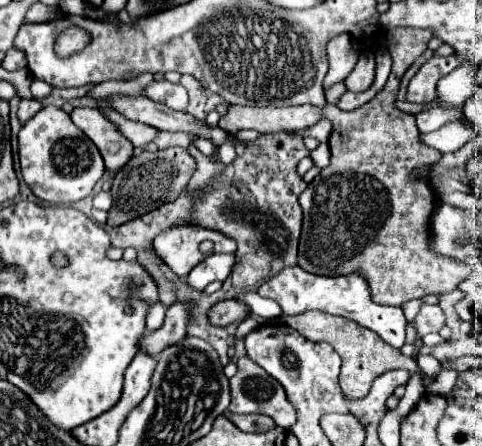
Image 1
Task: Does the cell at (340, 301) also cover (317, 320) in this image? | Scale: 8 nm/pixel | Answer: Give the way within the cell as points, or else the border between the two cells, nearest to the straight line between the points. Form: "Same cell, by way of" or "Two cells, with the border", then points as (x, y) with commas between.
Two cells, with the border (282, 314), (298, 315), (303, 311), (324, 311), (329, 315), (350, 319), (366, 330), (374, 331), (374, 334), (379, 335), (381, 338)

